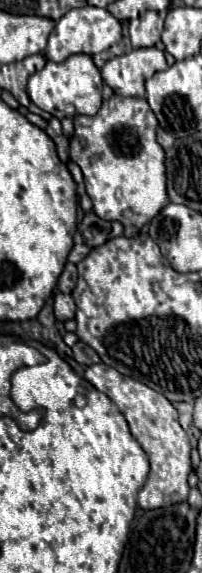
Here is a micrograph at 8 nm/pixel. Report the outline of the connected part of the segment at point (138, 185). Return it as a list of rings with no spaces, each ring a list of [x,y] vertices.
[[[113,95],[93,117],[75,115],[71,159],[81,167],[93,211],[105,221],[143,227],[165,205],[165,153],[155,139],[157,119],[145,99]]]

